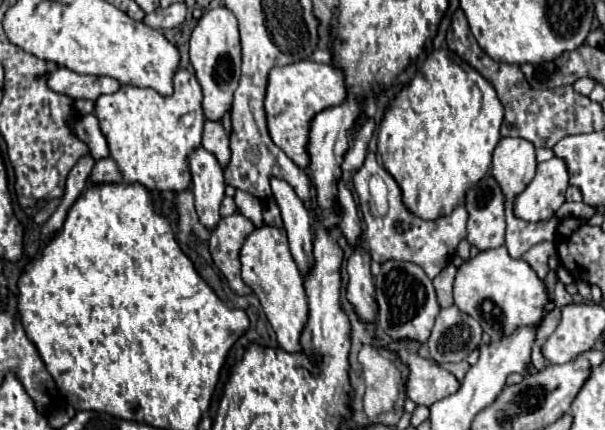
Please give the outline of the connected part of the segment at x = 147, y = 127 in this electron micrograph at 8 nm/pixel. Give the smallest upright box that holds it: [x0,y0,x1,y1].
[94,68,202,192]

